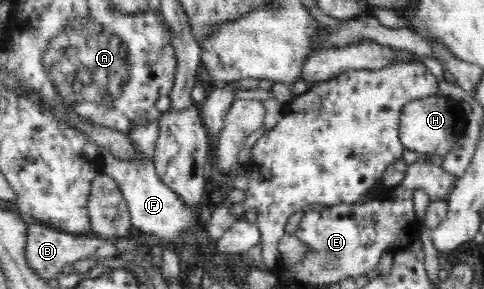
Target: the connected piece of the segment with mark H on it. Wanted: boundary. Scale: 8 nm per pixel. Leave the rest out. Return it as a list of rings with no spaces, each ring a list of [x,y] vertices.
[[[426,96],[410,101],[400,113],[400,141],[406,149],[417,151],[420,154],[446,157],[446,154],[456,147],[458,139],[462,136],[467,123],[466,117],[467,114],[462,109],[461,102],[450,96]]]

